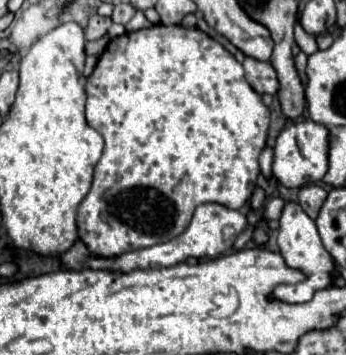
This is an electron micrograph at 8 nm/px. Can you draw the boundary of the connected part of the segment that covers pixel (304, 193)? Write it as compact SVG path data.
M303 185L303 187L299 189L299 195L297 195L299 205L303 207L303 211L305 211L311 219L317 217L319 209L321 209L321 205L323 205L323 201L325 201L325 197L327 197L327 191L325 191L321 185Z

